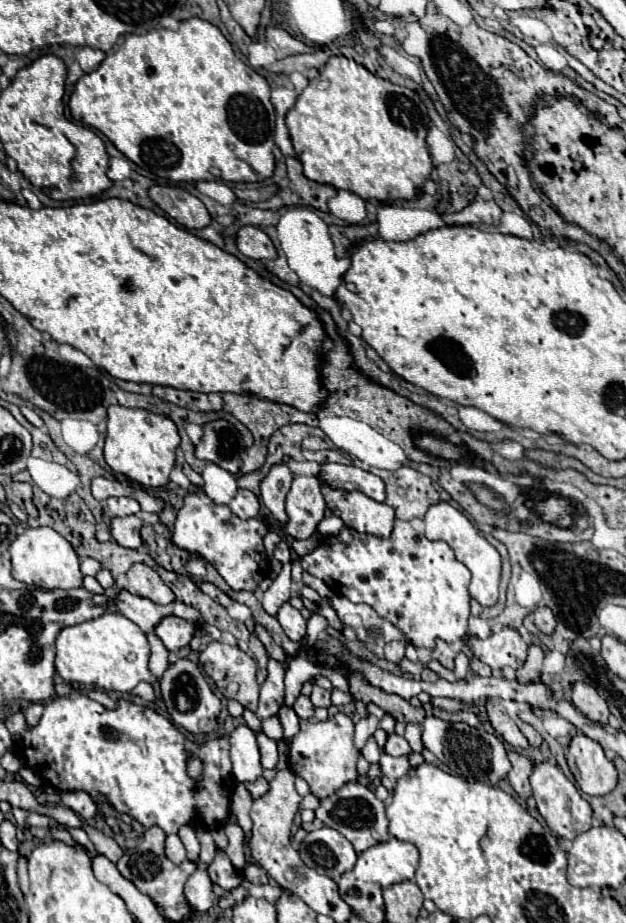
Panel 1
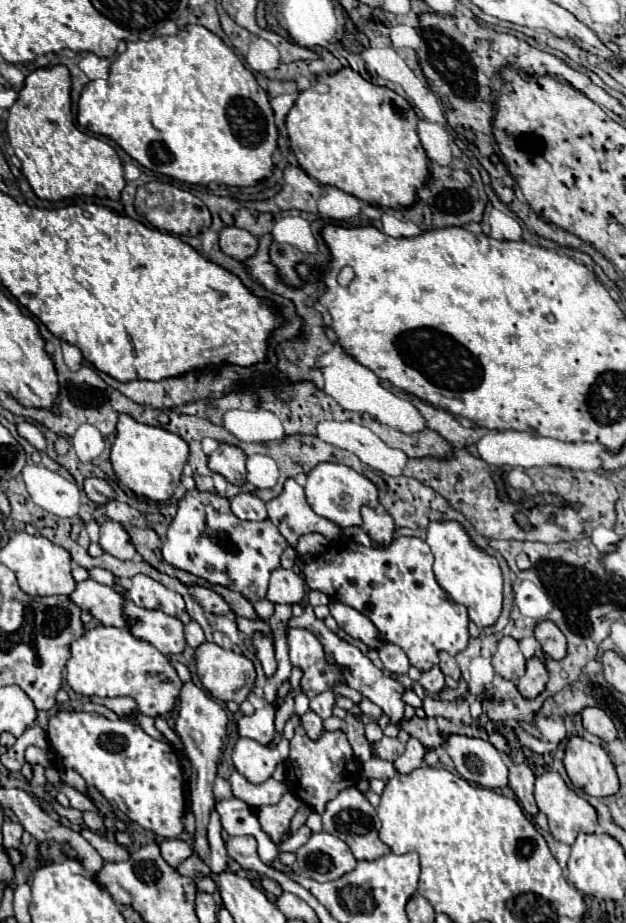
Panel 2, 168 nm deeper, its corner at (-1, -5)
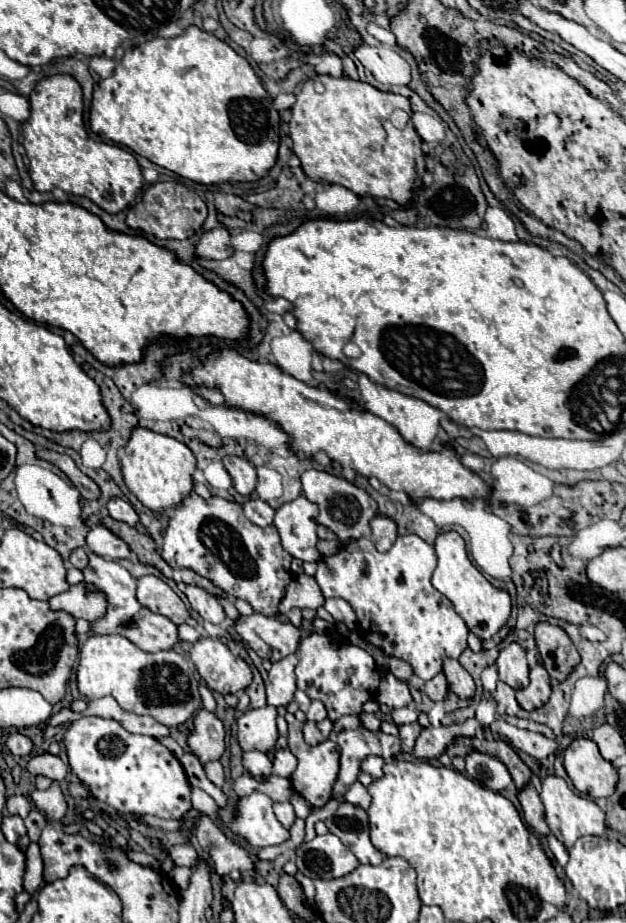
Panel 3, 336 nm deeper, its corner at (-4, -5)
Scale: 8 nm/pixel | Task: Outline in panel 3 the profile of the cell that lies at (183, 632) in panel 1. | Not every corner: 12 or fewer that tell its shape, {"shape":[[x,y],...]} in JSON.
{"shape":[[89,553],[83,579],[107,599],[89,623],[147,653],[171,649],[177,625],[135,597],[137,581],[117,561]]}

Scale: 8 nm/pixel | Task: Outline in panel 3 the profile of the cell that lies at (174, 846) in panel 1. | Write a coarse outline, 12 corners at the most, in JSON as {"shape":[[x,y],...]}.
{"shape":[[175,845],[169,857],[177,865],[195,867],[197,851],[191,845]]}

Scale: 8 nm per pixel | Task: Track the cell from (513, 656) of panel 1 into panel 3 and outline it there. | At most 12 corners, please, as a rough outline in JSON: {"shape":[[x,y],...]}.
{"shape":[[511,643],[497,657],[499,679],[513,689],[529,685],[521,645]]}

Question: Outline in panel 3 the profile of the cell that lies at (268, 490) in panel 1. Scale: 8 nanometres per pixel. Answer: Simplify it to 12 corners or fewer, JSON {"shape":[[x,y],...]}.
{"shape":[[305,495],[275,511],[287,553],[319,561],[317,505]]}

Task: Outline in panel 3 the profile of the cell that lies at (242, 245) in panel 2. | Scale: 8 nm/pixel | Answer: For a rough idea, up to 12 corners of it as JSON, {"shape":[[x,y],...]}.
{"shape":[[223,227],[205,231],[195,245],[197,257],[227,259],[233,255]]}

